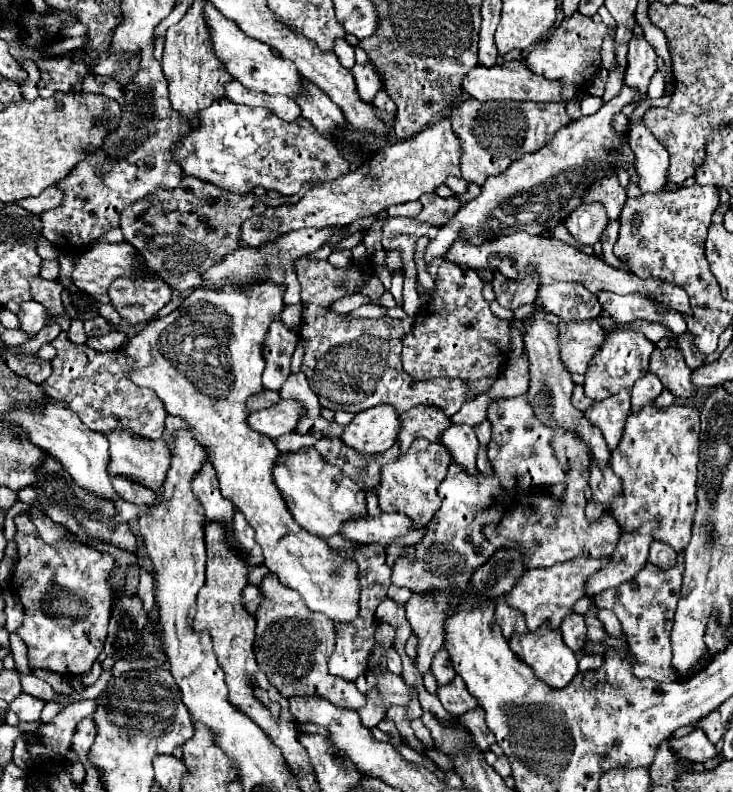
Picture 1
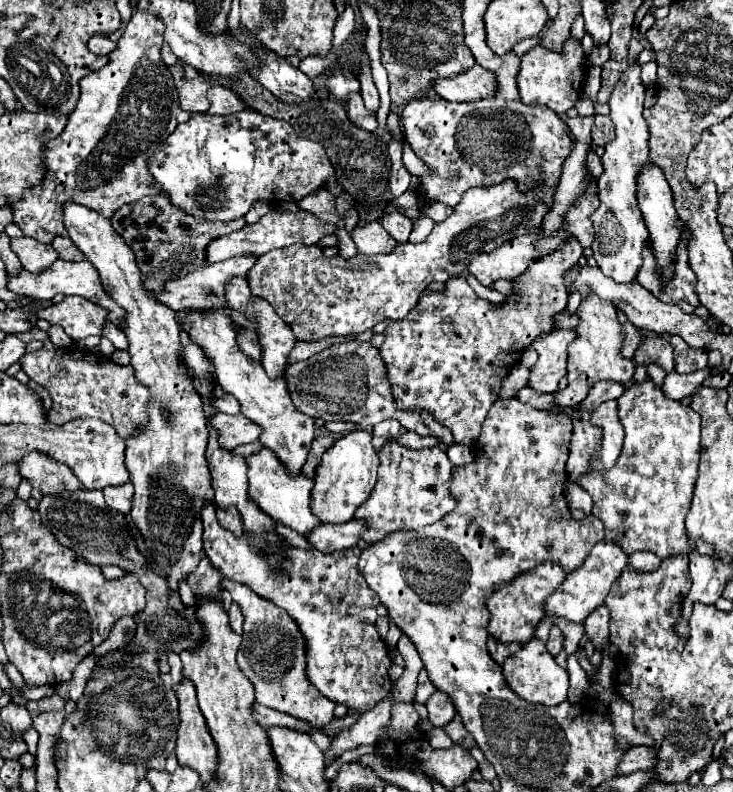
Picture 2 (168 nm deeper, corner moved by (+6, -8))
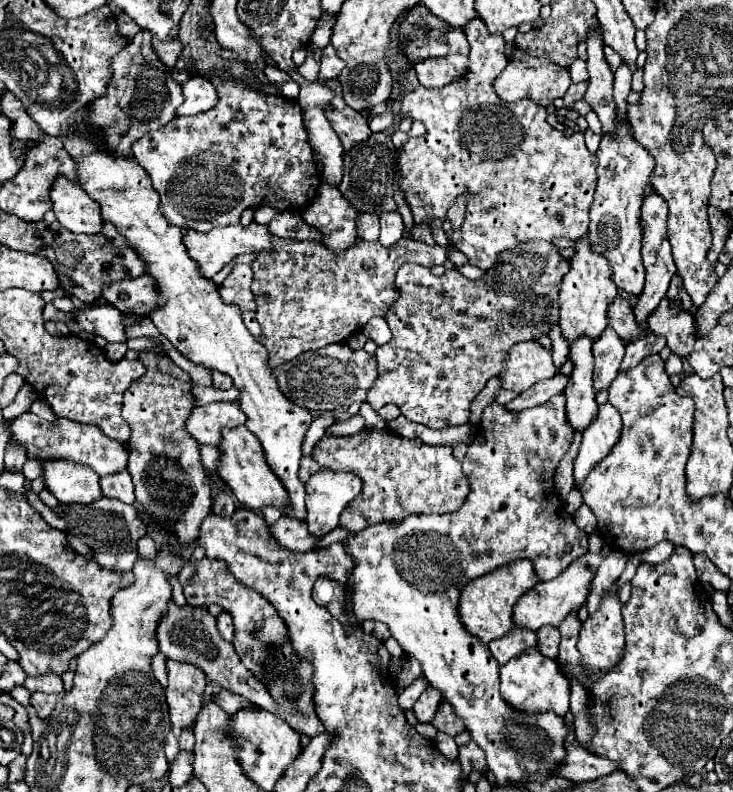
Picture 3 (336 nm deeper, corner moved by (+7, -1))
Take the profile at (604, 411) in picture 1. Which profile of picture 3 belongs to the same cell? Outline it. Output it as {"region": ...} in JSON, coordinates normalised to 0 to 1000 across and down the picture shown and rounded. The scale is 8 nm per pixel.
{"region":[[[834,509],[817,511],[814,529],[795,544],[795,559],[784,580],[784,610],[793,610],[806,590],[817,585],[834,564],[842,559],[847,547],[847,524]]]}

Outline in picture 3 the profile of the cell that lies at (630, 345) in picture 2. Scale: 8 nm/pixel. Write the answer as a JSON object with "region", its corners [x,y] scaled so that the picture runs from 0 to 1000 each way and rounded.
{"region":[[[828,413],[823,423],[809,433],[812,468],[809,468],[809,489],[812,494],[825,491],[844,471],[844,458],[853,451],[853,431]]]}

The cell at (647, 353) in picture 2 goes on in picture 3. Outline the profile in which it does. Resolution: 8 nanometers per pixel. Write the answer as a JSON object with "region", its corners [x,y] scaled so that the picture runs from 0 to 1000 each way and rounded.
{"region":[[[842,375],[831,388],[831,413],[836,413],[853,433],[864,433],[869,428],[877,428],[880,423],[888,423],[885,415],[869,413],[869,403],[864,403],[861,383],[847,375]]]}

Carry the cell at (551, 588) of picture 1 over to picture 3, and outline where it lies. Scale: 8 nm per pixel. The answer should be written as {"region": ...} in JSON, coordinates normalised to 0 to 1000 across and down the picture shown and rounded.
{"region":[[[722,706],[700,708],[694,713],[686,713],[664,726],[651,729],[643,736],[637,736],[634,744],[629,746],[629,756],[626,756],[626,777],[629,777],[629,784],[634,787],[637,797],[643,802],[653,804],[659,812],[683,807],[689,799],[694,799],[700,794],[700,761],[705,761],[705,756],[711,756],[711,751],[716,751],[716,746],[722,746],[722,741],[730,741],[730,736],[738,736],[738,731],[730,723],[727,708],[722,708]]]}

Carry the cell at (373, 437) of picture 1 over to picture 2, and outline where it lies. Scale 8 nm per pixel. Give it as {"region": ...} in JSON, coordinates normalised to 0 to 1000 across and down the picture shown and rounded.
{"region":[[[497,543],[475,545],[456,558],[456,566],[442,571],[439,583],[431,591],[426,634],[423,634],[426,649],[439,662],[475,659],[483,652],[486,641],[494,634],[499,634],[499,629],[505,626],[513,609],[513,593],[516,593],[516,573],[510,571],[505,556],[508,551]]]}

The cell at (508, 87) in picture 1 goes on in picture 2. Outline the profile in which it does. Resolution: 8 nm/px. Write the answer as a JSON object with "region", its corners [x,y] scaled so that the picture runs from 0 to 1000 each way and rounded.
{"region":[[[652,81],[619,98],[598,98],[589,104],[595,119],[617,129],[644,129],[668,124],[668,119],[674,119],[674,109],[674,96]]]}

